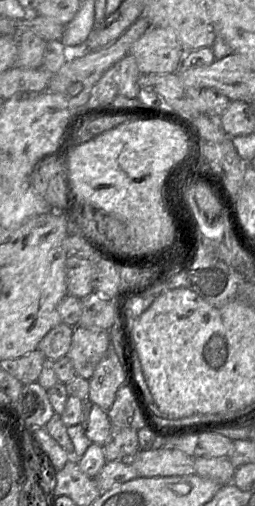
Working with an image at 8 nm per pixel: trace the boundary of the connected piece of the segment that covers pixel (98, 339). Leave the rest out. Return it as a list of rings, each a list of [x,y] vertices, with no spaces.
[[[74,327],[67,356],[72,360],[76,376],[89,379],[110,346],[108,330]]]

